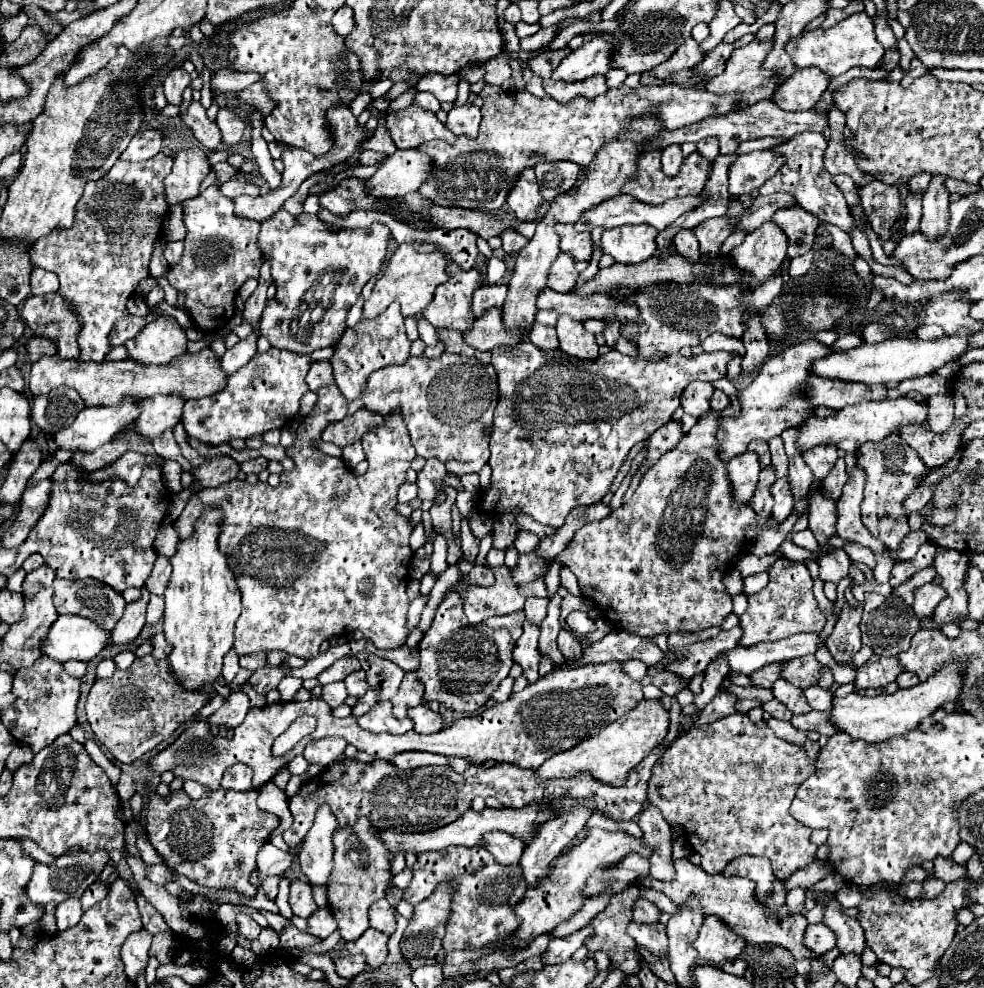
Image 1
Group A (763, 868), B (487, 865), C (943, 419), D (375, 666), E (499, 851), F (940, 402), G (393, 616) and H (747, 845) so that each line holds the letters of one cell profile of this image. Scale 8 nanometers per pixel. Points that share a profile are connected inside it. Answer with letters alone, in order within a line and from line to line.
A
B
C F
D
E
G
H

